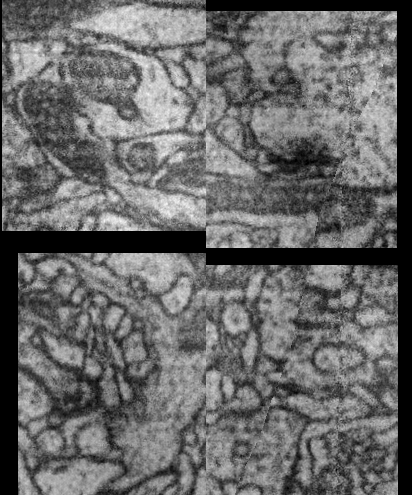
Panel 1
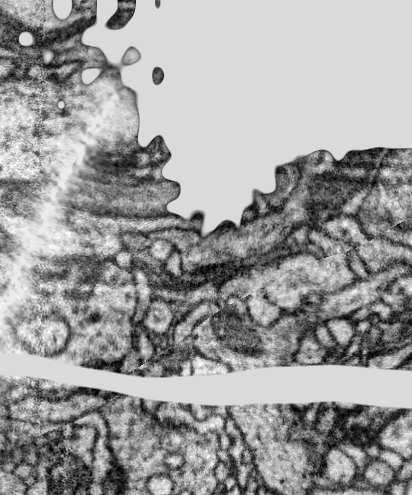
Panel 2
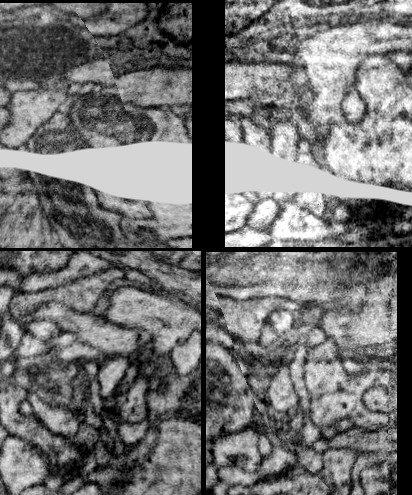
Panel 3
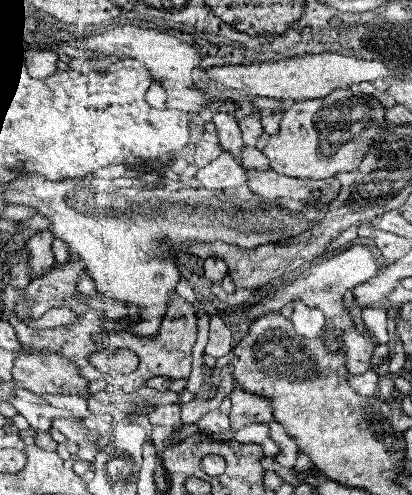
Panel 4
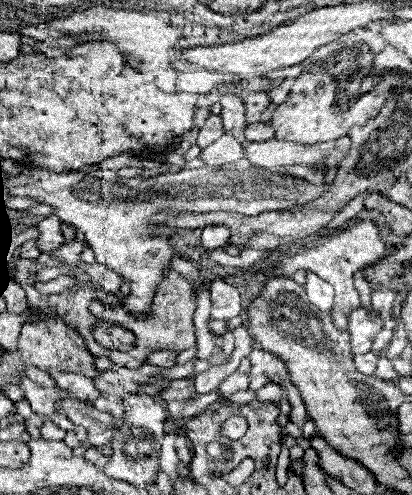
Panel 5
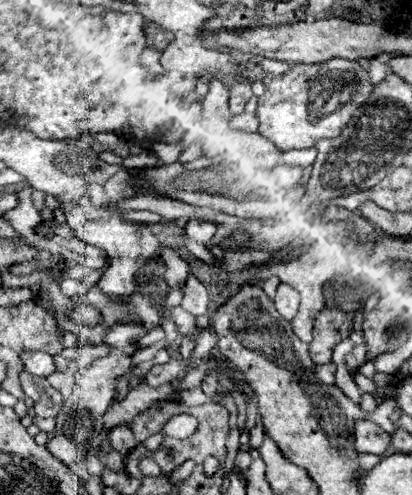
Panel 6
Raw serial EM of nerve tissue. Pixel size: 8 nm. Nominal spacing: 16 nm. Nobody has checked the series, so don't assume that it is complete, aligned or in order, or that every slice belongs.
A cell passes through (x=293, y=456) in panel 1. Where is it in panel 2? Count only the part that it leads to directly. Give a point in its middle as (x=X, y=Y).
(x=142, y=446)

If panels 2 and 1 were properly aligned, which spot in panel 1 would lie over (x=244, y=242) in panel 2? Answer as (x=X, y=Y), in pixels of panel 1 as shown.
(x=165, y=209)

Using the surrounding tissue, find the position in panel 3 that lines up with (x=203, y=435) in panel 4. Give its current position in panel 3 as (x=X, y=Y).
(x=289, y=472)

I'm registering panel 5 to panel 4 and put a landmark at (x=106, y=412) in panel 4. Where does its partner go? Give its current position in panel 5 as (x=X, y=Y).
(x=116, y=393)

